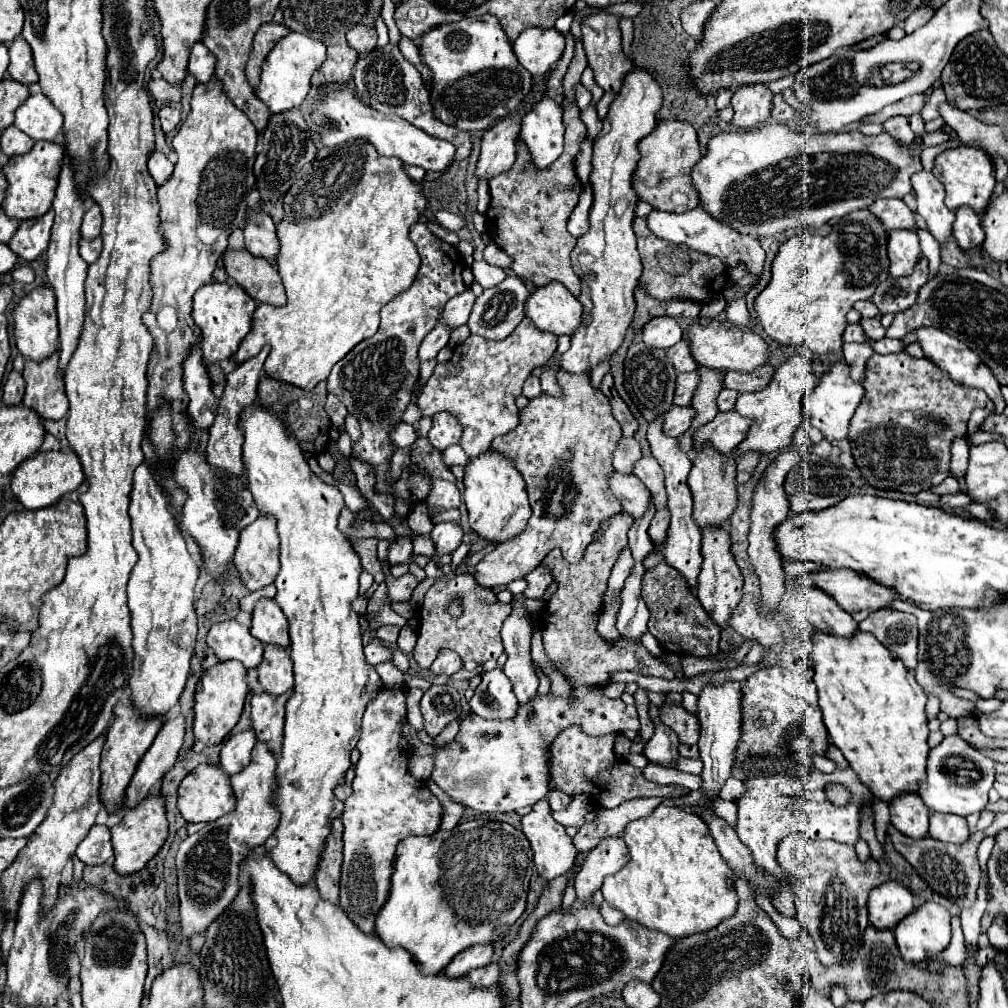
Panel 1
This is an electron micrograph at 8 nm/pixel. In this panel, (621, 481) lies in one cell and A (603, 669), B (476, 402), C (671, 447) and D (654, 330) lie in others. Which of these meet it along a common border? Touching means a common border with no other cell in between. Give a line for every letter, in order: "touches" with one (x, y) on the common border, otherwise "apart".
A: touches (629, 514)
B: apart
C: apart
D: apart

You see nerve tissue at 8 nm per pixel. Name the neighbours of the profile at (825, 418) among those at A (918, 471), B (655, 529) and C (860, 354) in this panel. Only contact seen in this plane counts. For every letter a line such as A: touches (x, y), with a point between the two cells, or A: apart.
A: touches (855, 409)
B: apart
C: touches (849, 372)

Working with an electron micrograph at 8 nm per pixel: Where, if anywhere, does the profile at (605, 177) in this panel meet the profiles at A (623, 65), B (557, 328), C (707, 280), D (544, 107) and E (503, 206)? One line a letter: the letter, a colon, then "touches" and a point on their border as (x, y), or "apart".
A: touches (623, 80)
B: touches (581, 316)
C: touches (637, 248)
D: apart
E: touches (573, 269)

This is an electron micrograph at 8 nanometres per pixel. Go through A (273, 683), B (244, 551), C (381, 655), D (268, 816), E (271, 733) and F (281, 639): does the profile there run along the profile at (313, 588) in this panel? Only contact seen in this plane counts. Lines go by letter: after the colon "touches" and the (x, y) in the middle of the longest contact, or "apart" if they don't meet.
A: touches (292, 668)
B: touches (278, 542)
C: touches (365, 658)
D: touches (272, 797)
E: touches (283, 724)
F: touches (286, 619)

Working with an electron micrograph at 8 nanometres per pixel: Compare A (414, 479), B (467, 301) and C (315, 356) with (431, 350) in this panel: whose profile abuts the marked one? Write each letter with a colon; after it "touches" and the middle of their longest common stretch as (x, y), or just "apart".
A: touches (421, 342)
B: touches (445, 326)
C: apart

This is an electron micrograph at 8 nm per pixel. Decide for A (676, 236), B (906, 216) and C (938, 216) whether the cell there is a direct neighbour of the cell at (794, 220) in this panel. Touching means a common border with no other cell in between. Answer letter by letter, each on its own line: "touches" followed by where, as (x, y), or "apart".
A: touches (727, 223)
B: touches (884, 197)
C: touches (911, 177)

